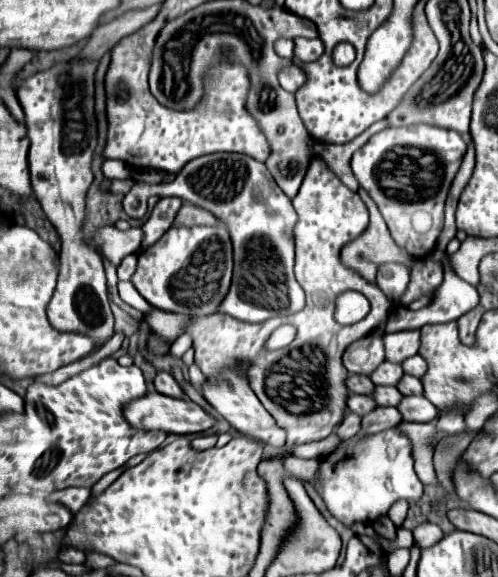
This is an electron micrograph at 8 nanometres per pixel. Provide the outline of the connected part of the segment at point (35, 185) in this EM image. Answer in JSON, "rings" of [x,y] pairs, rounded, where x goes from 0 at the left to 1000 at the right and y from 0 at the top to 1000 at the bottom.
{"rings":[[[124,107],[100,121],[76,125],[36,146],[36,173],[52,198],[60,263],[56,263],[56,295],[68,340],[84,354],[84,364],[112,392],[124,409],[120,433],[120,475],[112,506],[96,527],[96,555],[112,572],[173,579],[189,589],[193,603],[209,600],[229,582],[229,544],[221,537],[221,516],[213,503],[213,478],[205,461],[205,444],[185,433],[165,412],[165,381],[169,381],[169,340],[185,319],[185,263],[193,256],[193,201],[189,201],[189,125],[197,107]]]}

